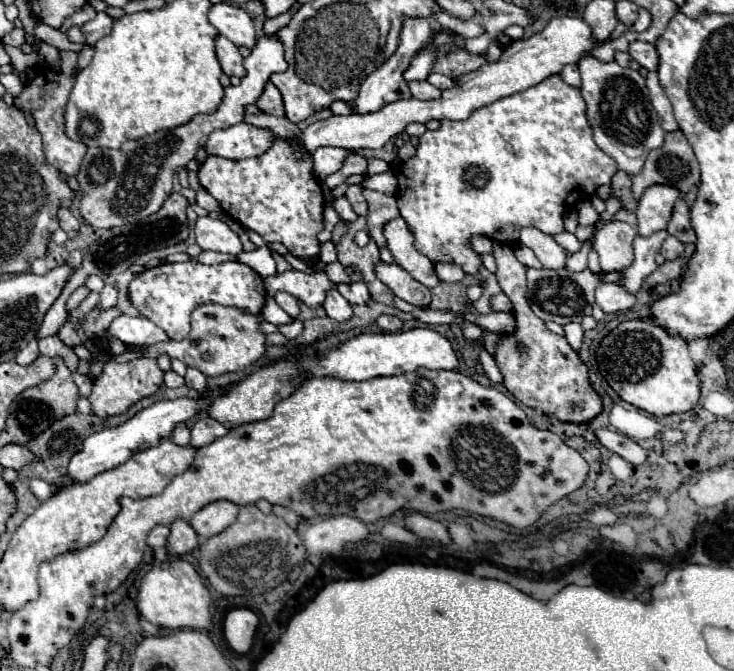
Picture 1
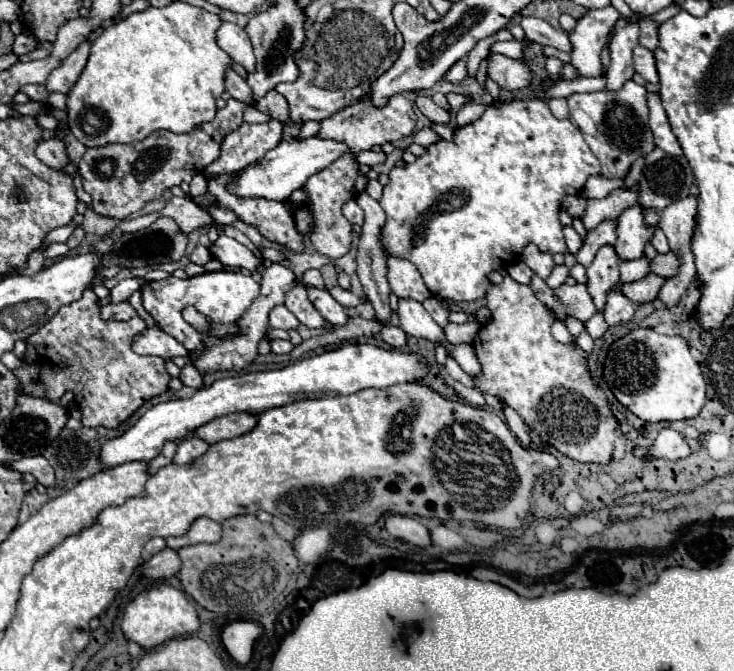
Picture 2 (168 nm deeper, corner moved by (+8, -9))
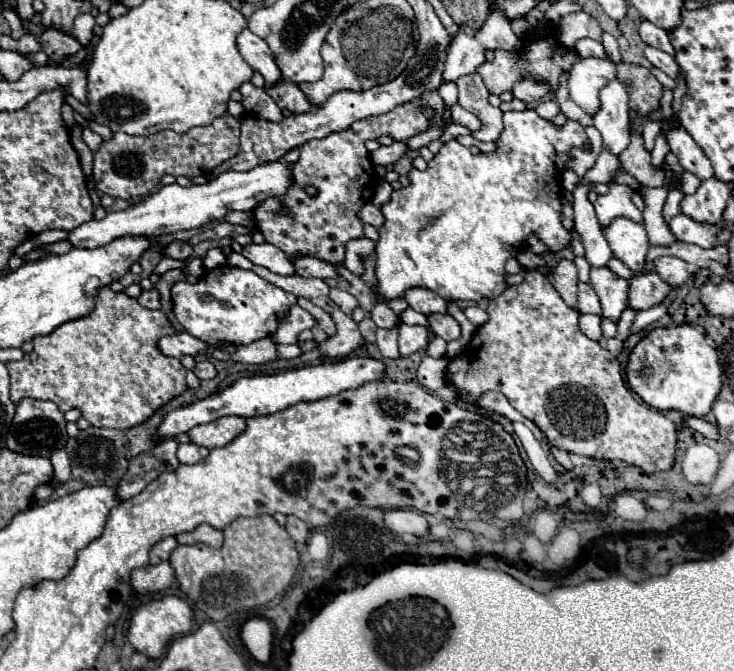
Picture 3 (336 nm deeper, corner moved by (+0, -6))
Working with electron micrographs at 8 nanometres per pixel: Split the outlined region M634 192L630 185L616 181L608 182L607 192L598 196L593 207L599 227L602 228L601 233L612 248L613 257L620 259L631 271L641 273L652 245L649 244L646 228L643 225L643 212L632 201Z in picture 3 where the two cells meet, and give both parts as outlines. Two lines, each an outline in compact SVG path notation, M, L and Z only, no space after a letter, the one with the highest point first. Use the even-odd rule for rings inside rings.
M608 182L605 195L599 195L593 203L599 227L608 227L618 217L628 217L632 221L643 223L643 212L632 201L634 192L630 185Z
M618 217L603 228L601 233L612 248L613 257L620 259L631 271L642 272L652 246L643 223L632 221L628 217Z

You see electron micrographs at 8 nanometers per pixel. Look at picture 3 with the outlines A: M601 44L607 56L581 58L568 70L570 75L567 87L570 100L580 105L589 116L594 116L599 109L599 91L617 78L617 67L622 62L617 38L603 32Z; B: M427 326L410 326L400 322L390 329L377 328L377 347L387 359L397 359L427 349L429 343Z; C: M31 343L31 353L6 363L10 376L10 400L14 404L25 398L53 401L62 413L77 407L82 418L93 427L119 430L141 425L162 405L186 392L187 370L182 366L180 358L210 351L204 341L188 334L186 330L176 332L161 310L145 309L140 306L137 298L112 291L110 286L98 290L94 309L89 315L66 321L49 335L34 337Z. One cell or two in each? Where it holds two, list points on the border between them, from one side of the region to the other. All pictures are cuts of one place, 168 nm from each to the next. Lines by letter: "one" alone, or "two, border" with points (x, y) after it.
A: one
B: two, border (398, 325), (396, 341), (398, 352), (401, 355)
C: two, border (176, 332), (164, 334), (156, 342), (156, 347), (168, 356), (179, 358)

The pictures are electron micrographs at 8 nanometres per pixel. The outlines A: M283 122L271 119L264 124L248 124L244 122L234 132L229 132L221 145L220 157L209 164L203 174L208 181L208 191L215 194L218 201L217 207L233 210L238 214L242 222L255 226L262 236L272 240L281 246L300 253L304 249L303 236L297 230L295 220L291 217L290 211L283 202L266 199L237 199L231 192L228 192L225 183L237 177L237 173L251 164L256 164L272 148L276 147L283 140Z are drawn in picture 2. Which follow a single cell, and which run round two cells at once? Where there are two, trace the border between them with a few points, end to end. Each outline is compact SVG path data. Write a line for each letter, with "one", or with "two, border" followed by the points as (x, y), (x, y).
A: two, border (236, 174), (219, 174), (206, 178)

